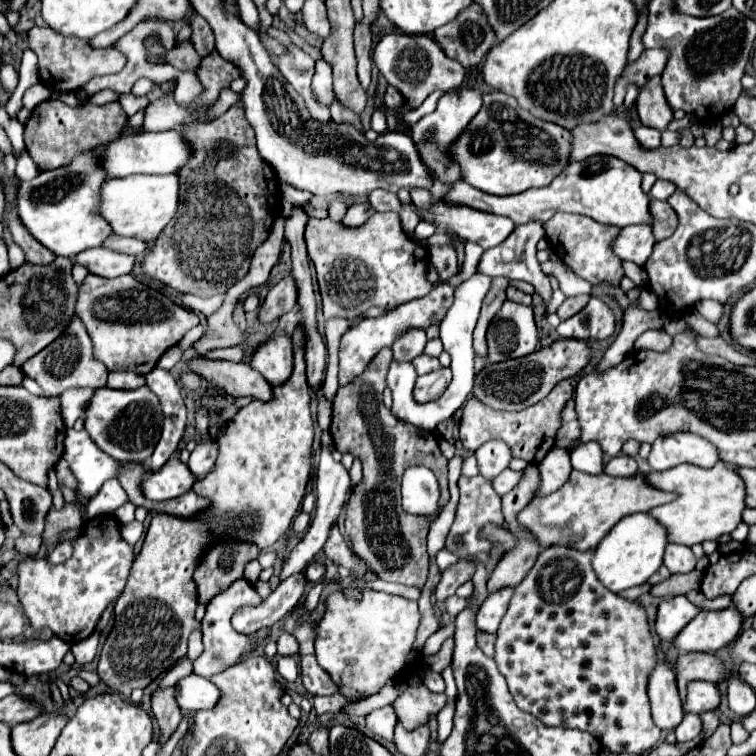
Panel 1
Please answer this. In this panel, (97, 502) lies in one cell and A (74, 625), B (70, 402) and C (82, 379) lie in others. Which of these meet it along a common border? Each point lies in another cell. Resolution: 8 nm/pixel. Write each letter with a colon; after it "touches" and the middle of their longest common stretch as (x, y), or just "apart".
A: touches (98, 515)
B: apart
C: apart

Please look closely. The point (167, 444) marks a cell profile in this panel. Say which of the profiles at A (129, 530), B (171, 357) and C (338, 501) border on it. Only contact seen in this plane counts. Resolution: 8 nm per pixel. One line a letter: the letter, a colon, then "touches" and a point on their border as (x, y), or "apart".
A: apart
B: touches (162, 369)
C: apart

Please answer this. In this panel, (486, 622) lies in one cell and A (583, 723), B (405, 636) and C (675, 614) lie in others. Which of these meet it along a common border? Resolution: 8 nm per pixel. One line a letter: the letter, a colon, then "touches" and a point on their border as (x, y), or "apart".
A: touches (506, 610)
B: apart
C: apart

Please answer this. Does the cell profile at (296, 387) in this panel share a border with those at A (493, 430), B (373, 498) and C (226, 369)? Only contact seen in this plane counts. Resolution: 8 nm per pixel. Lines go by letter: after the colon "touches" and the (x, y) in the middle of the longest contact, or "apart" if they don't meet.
A: apart
B: apart
C: touches (265, 400)

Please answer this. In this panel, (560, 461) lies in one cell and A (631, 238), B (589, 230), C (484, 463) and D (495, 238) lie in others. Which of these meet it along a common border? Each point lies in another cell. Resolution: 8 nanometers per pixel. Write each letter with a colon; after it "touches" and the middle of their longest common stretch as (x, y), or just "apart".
A: apart
B: apart
C: apart
D: apart

